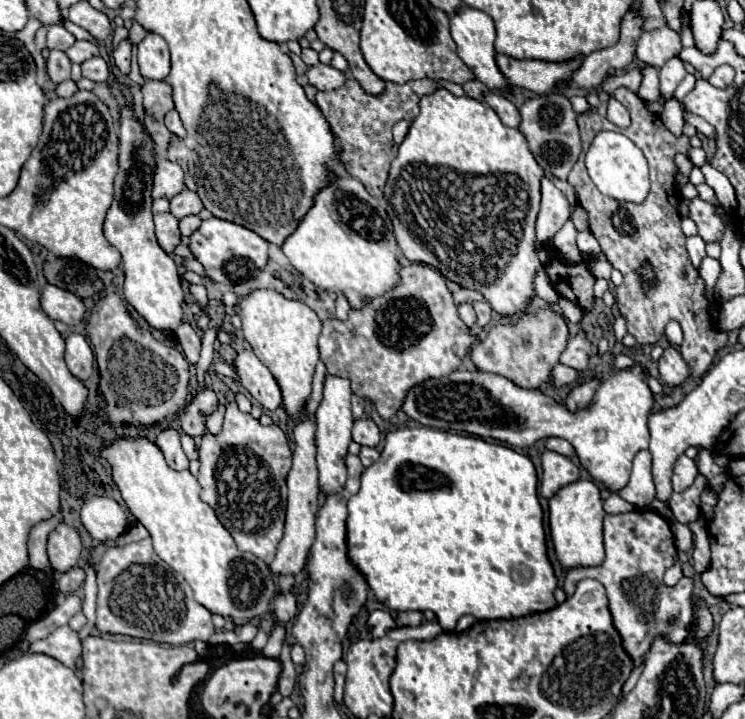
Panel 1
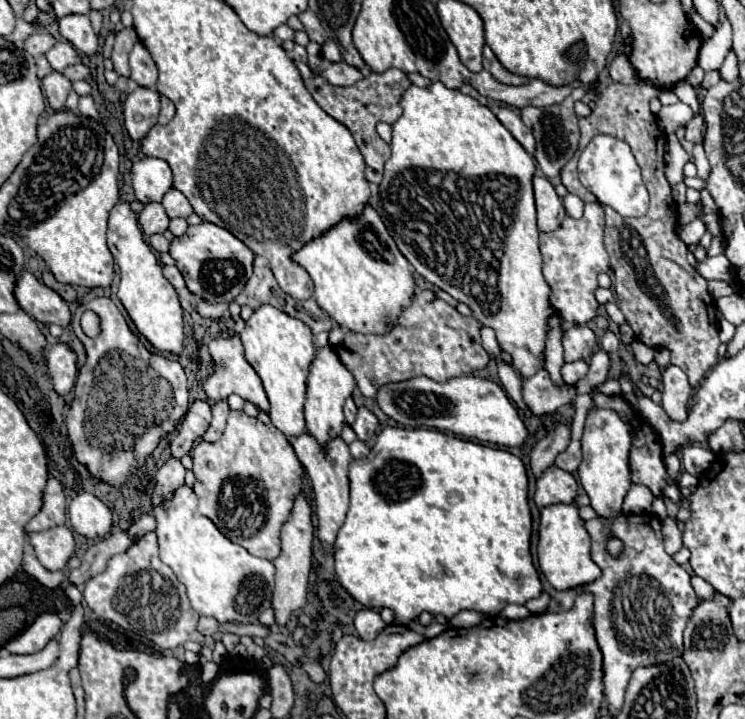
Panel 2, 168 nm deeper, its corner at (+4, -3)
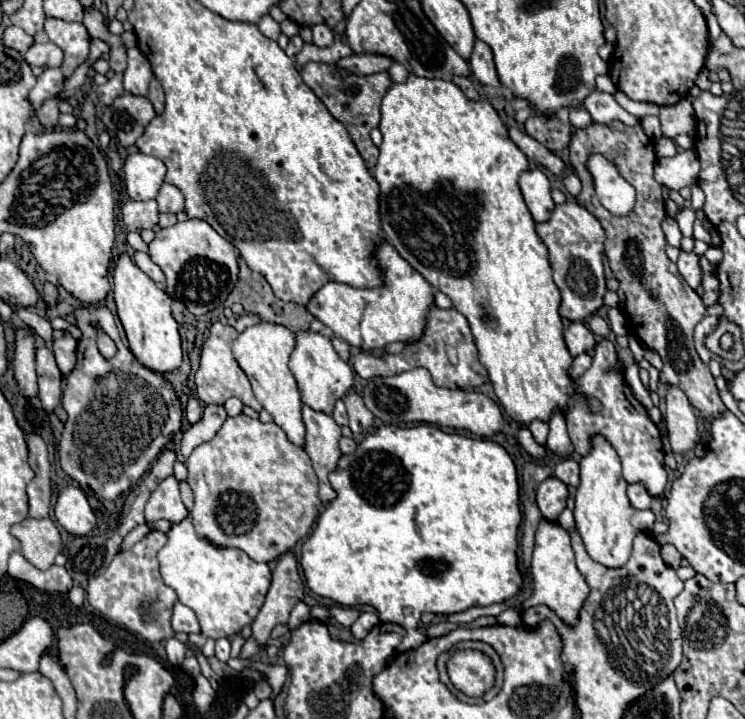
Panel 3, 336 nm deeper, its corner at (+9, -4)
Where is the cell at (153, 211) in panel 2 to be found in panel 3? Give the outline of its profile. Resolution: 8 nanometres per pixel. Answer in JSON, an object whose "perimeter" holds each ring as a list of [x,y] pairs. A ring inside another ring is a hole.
{"perimeter":[[[155,200],[147,202],[127,202],[123,206],[123,222],[127,230],[143,230],[143,228],[153,228],[159,222],[159,210]]]}

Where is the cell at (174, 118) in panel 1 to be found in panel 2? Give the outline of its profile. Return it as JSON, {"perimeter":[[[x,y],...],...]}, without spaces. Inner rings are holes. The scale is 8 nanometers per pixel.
{"perimeter":[[[162,95],[160,99],[162,99],[162,111],[160,111],[158,123],[160,123],[160,125],[166,125],[166,123],[170,123],[170,119],[174,117],[174,103],[172,103],[170,99],[166,99],[164,95]]]}

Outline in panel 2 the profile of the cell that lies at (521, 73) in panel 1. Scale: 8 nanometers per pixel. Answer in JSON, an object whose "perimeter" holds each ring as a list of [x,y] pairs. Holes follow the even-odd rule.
{"perimeter":[[[488,45],[484,47],[484,69],[486,69],[496,81],[500,81],[500,83],[504,83],[504,85],[522,85],[522,83],[528,81],[526,77],[520,77],[520,75],[514,75],[514,73],[510,73],[510,71],[506,71],[506,69],[502,67],[502,63],[496,59],[494,51],[492,51]]]}

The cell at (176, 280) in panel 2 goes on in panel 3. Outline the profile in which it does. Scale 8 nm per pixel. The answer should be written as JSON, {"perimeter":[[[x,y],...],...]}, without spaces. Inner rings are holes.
{"perimeter":[[[135,252],[133,260],[135,260],[135,264],[137,264],[149,278],[153,278],[157,284],[165,284],[165,274],[163,274],[163,270],[161,270],[161,268],[159,268],[147,254],[143,254],[143,252]]]}

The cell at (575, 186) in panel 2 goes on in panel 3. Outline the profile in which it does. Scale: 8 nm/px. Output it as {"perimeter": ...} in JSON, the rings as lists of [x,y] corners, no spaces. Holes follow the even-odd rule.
{"perimeter":[[[613,120],[609,124],[591,122],[587,128],[575,130],[569,144],[569,164],[583,184],[577,202],[585,206],[589,212],[593,212],[601,220],[601,226],[605,228],[607,234],[605,254],[611,272],[619,280],[617,288],[619,310],[625,312],[629,330],[647,348],[657,350],[659,356],[663,358],[665,372],[661,374],[661,382],[669,386],[671,384],[679,386],[687,394],[691,406],[699,410],[699,416],[711,424],[715,418],[723,416],[727,408],[719,398],[715,378],[711,376],[709,366],[699,358],[693,344],[693,330],[707,316],[707,308],[695,290],[689,288],[687,294],[677,264],[673,264],[665,254],[667,242],[661,230],[661,222],[667,216],[667,212],[665,202],[661,198],[663,186],[653,178],[655,162],[657,162],[655,144],[643,132],[641,124],[625,126],[619,120]],[[589,152],[601,152],[609,156],[609,160],[613,160],[621,168],[625,180],[629,180],[635,186],[637,204],[629,216],[617,218],[609,214],[605,208],[601,208],[601,204],[597,204],[597,198],[593,196],[593,180],[589,180],[589,172],[585,172],[585,156],[589,156]]]}

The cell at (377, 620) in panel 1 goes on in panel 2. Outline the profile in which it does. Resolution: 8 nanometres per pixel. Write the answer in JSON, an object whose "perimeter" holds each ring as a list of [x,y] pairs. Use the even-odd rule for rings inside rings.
{"perimeter":[[[362,609],[358,611],[358,615],[354,617],[354,627],[358,631],[358,635],[366,641],[372,641],[384,627],[386,623],[380,619],[378,611],[372,611],[372,609]]]}

